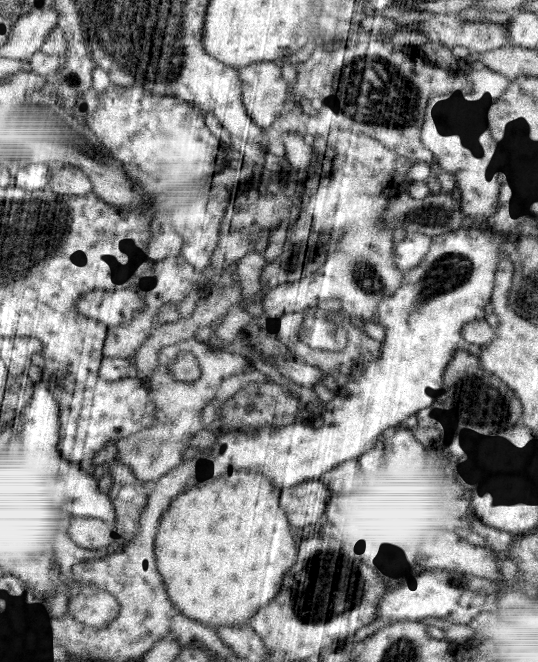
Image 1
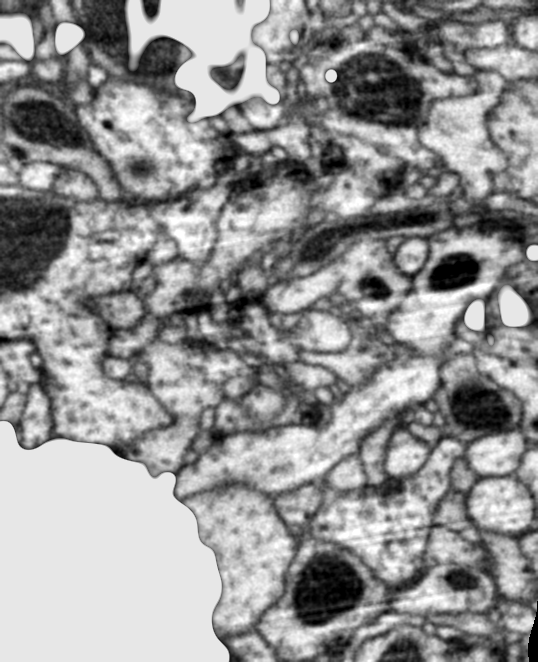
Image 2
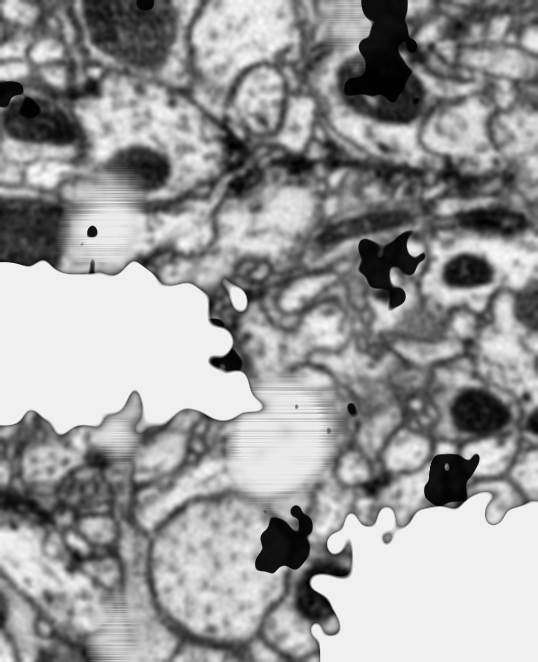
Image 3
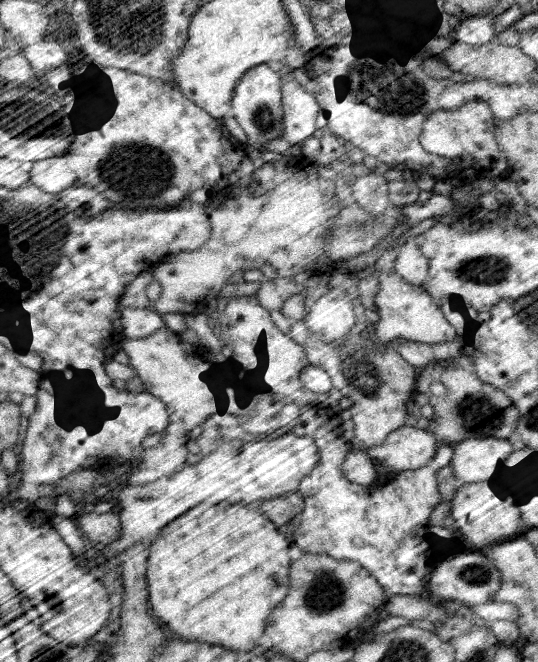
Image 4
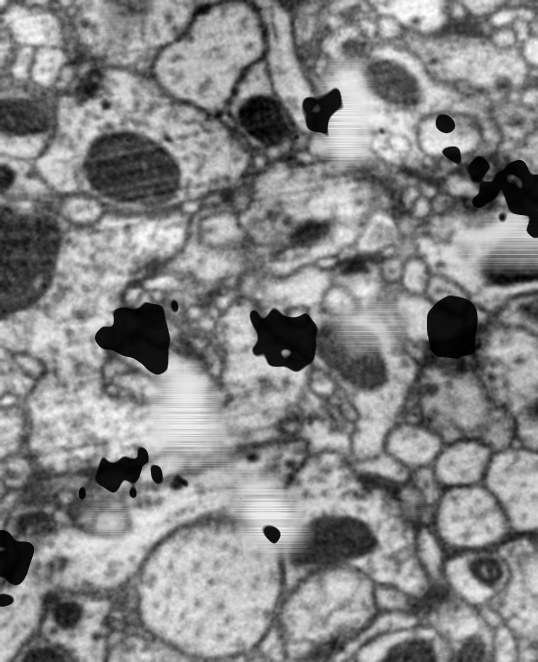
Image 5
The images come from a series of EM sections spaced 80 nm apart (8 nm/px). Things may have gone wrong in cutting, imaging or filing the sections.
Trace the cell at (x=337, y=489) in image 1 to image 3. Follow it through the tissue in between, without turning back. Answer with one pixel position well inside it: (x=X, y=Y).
(x=355, y=469)

